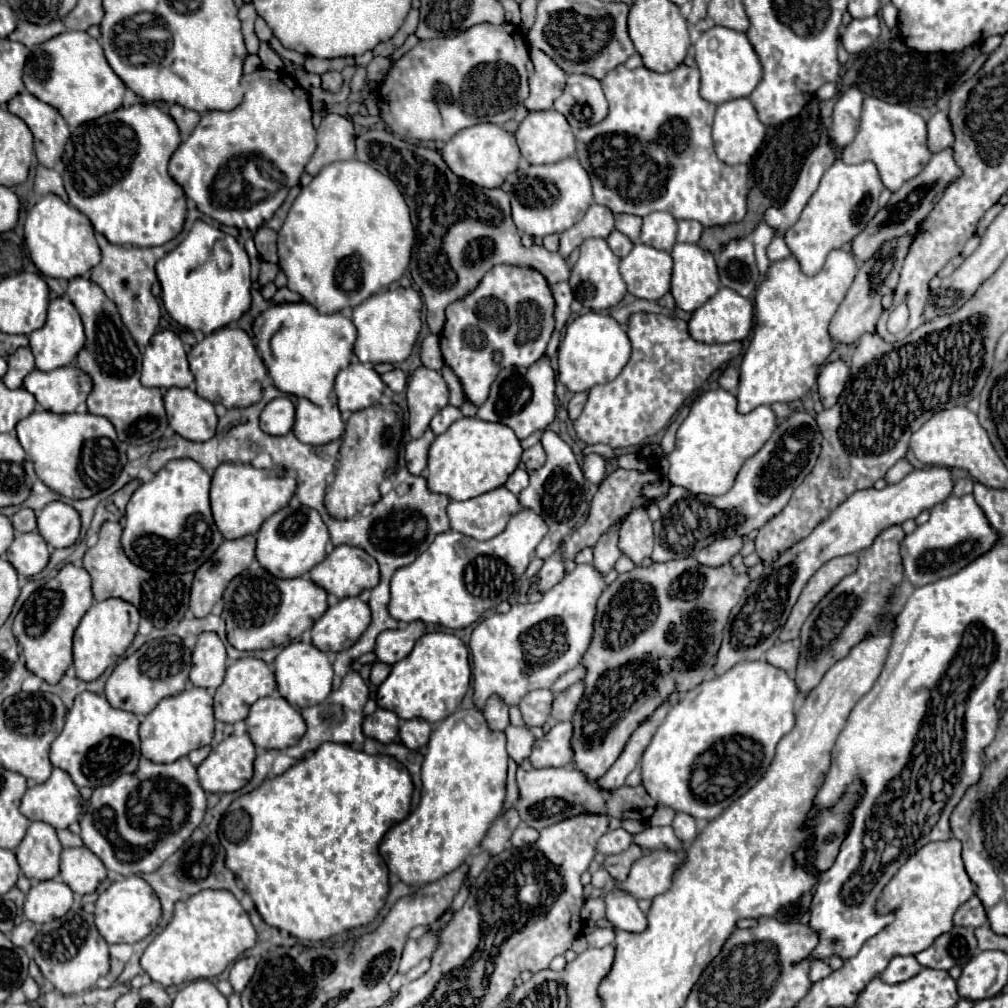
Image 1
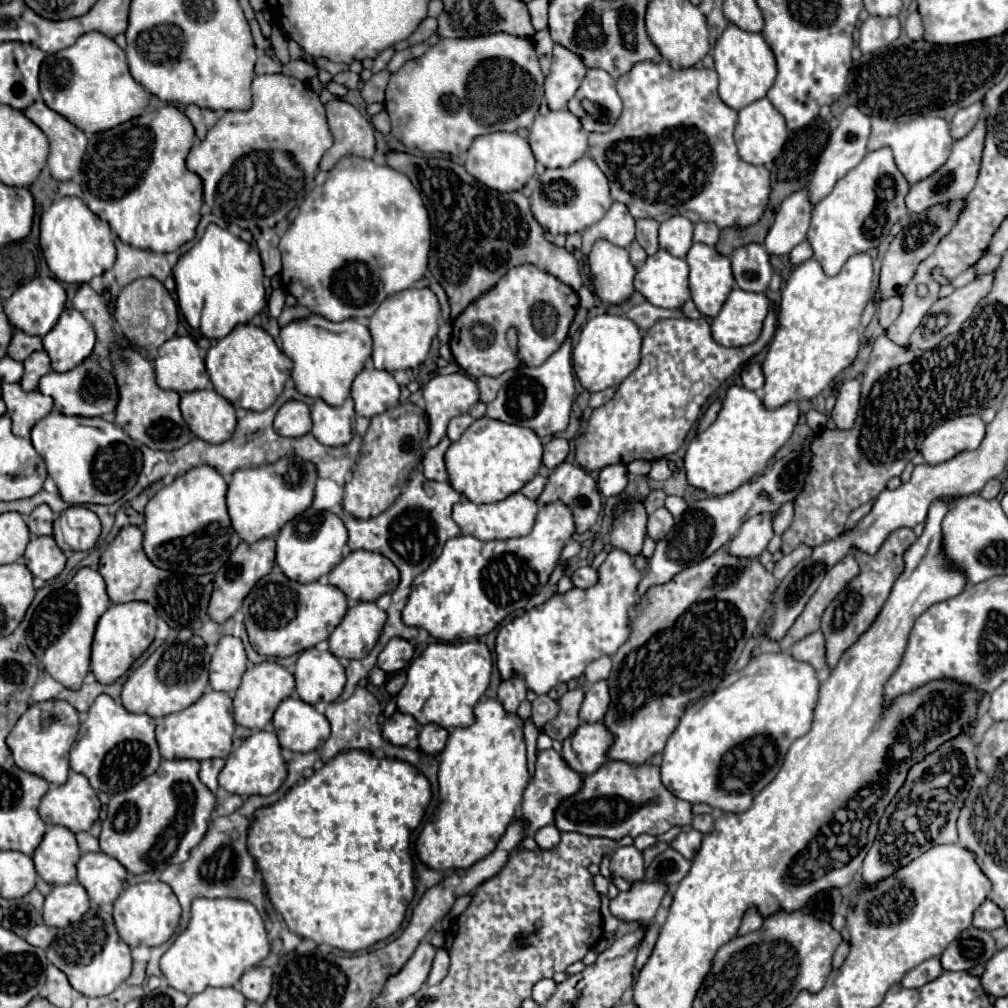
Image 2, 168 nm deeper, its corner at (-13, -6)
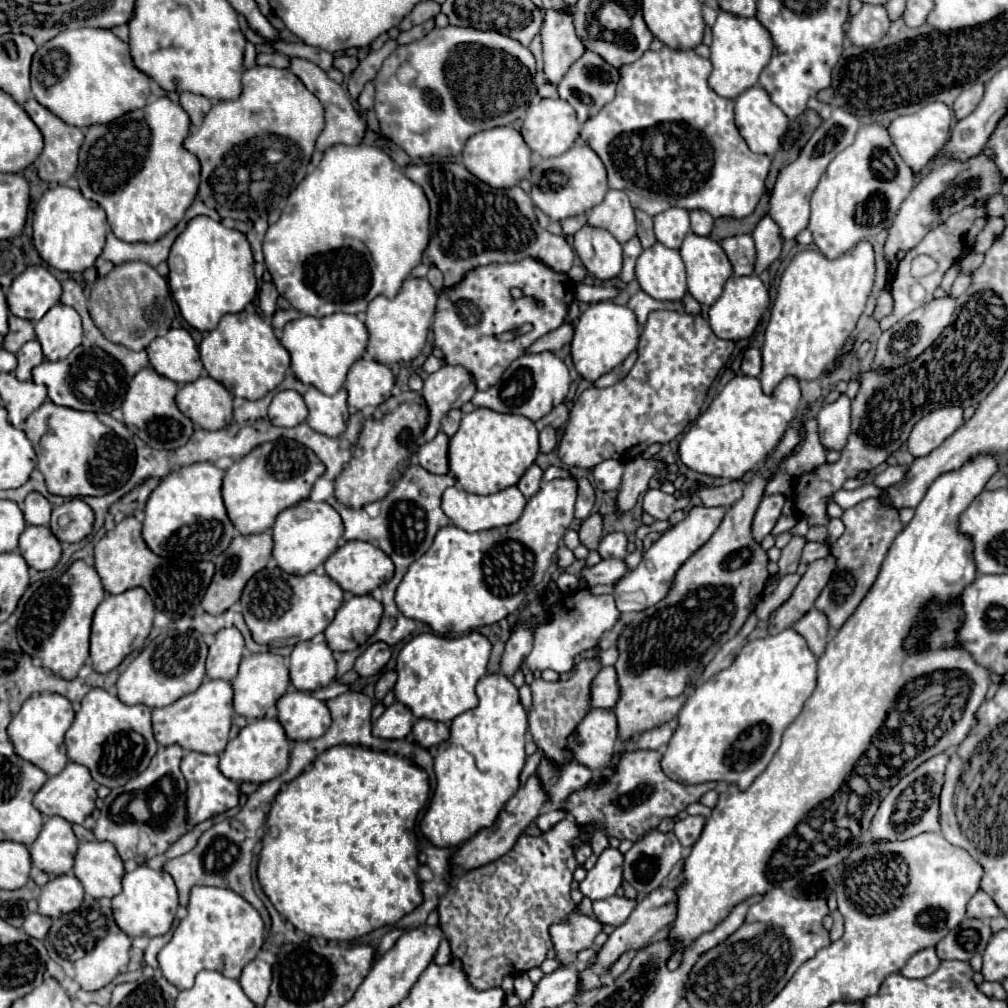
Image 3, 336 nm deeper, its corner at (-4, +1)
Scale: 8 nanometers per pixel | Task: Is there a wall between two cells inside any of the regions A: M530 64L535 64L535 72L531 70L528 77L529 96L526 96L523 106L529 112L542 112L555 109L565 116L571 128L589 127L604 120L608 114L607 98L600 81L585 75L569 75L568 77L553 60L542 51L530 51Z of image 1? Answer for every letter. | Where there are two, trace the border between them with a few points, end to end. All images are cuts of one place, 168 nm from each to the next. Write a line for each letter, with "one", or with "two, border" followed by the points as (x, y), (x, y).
A: two, border (568, 77), (565, 80), (562, 91), (553, 102), (554, 108)

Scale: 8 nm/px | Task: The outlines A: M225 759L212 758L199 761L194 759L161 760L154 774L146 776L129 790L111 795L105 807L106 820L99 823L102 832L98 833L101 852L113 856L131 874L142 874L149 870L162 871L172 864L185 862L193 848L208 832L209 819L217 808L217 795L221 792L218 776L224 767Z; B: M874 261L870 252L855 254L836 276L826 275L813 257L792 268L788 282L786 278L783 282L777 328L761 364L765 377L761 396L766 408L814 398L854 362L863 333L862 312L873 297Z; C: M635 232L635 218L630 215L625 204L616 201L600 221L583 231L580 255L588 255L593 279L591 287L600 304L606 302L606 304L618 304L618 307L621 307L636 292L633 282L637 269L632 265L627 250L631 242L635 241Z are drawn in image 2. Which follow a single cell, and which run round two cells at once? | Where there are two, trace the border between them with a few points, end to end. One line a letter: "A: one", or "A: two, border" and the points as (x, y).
A: two, border (201, 761), (198, 777), (216, 795)
B: one
C: two, border (626, 248), (601, 238), (591, 246), (588, 255)

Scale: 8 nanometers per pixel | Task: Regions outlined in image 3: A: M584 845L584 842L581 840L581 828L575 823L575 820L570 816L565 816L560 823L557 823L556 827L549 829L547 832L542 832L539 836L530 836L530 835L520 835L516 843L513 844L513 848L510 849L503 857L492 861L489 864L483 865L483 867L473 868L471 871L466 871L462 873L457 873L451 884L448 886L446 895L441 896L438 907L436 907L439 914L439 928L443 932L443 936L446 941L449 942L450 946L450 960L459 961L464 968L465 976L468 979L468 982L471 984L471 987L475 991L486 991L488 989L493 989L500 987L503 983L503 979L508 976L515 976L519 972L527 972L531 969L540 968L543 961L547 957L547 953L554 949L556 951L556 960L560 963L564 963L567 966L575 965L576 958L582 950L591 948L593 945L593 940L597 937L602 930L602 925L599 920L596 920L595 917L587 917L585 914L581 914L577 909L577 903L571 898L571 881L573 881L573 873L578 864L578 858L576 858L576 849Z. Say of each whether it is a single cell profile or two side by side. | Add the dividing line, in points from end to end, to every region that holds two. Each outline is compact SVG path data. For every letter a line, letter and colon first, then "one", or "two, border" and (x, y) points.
A: two, border (577, 910), (564, 921), (555, 923), (549, 929), (549, 938), (554, 948)

